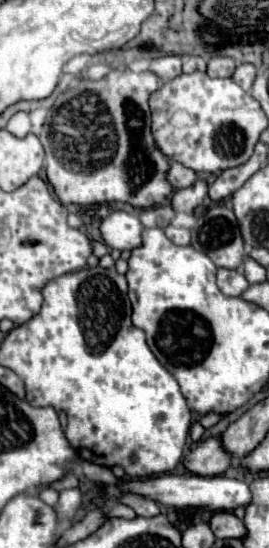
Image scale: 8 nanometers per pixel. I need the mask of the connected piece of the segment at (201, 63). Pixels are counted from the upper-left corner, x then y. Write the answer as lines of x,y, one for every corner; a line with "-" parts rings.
184,55
182,61
184,61
184,67
182,67
184,73
192,73
192,71
206,71
206,59
202,59
202,57

